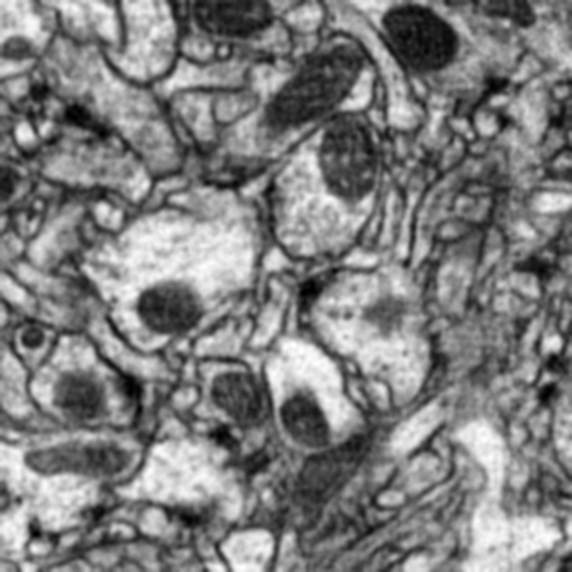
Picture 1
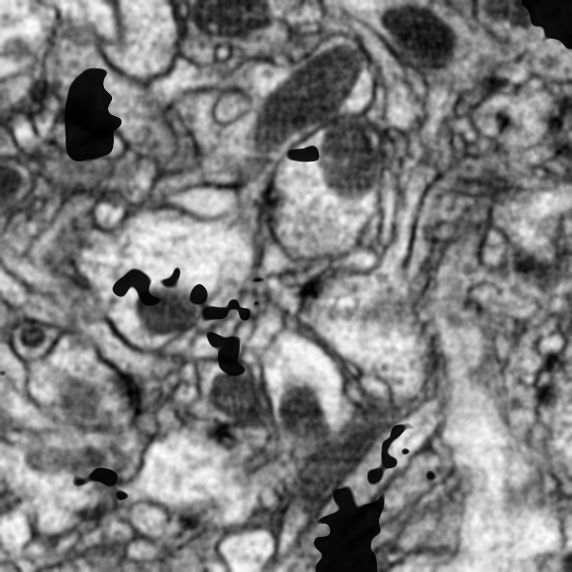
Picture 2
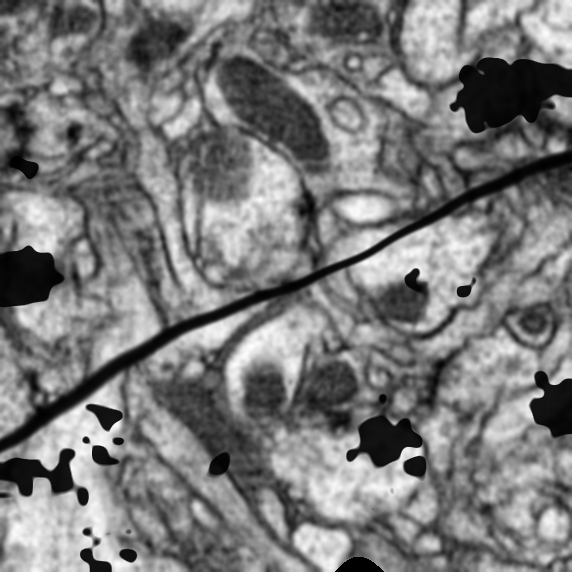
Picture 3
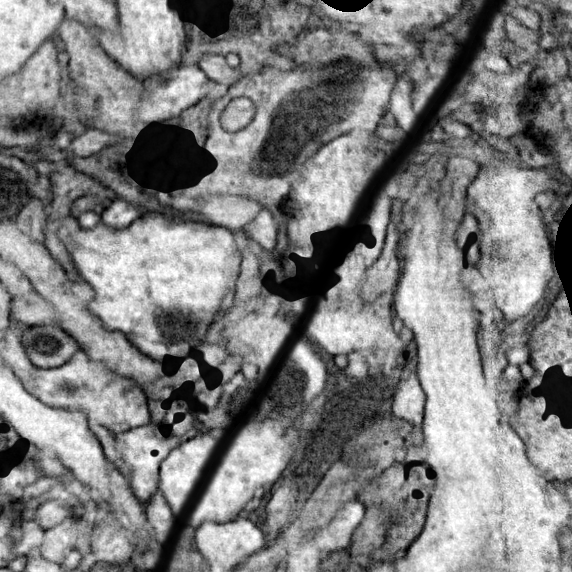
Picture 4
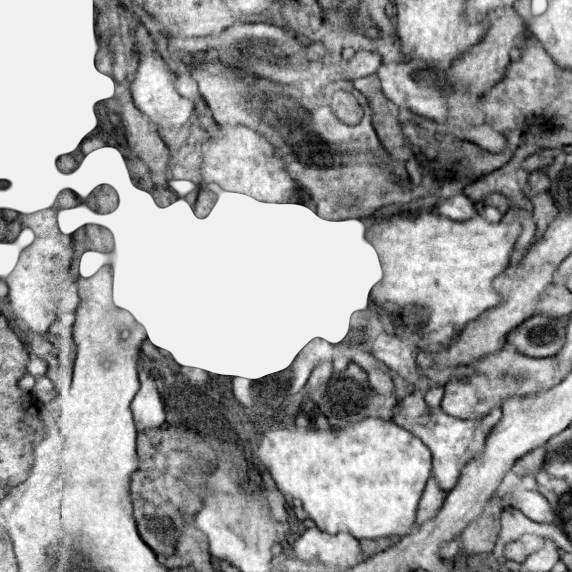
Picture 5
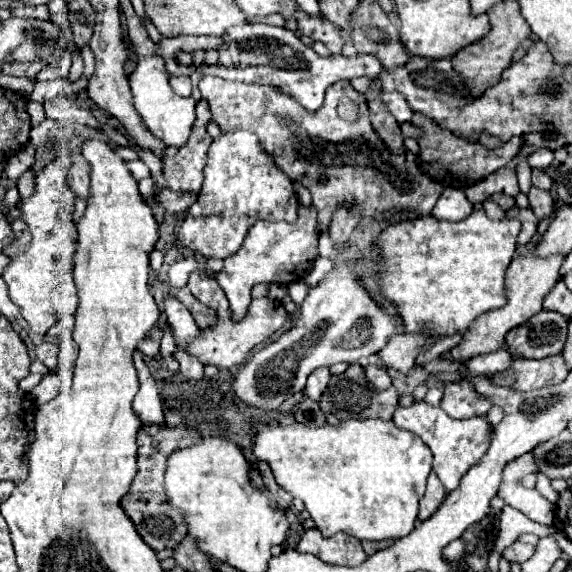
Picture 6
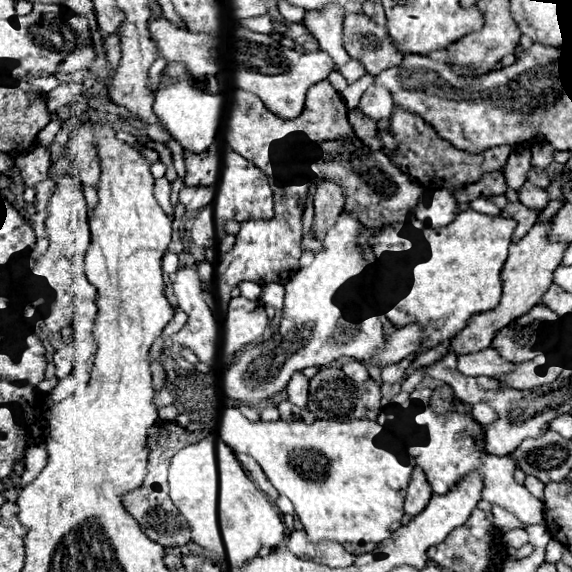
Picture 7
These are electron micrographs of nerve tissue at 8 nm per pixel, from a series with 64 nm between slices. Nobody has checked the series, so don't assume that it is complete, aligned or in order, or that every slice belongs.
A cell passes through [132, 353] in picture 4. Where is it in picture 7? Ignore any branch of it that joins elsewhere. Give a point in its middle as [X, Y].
[528, 273]

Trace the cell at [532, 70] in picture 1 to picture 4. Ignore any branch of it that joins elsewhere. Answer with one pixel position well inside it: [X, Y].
[484, 61]

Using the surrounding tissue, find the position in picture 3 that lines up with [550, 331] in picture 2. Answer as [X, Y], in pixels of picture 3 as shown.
[30, 349]

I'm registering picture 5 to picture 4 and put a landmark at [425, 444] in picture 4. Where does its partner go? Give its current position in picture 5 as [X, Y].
[133, 452]

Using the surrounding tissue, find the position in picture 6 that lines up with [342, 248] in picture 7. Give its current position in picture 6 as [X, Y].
[365, 247]

